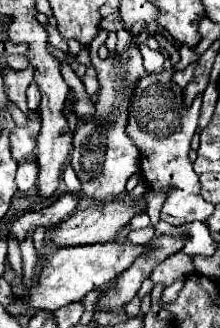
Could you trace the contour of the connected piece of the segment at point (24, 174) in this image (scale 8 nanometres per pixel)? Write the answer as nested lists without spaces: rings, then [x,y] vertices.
[[[29,161],[29,163],[21,163],[17,169],[17,189],[19,193],[27,193],[35,181],[37,181],[37,163]]]

